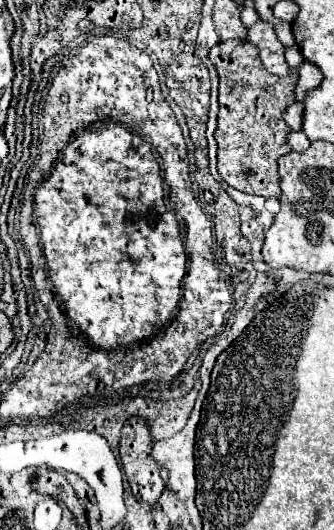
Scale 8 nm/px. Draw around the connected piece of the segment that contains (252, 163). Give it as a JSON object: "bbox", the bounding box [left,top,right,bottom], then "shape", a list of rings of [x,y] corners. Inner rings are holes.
{"bbox":[209,40,297,198],"shape":[[[227,40],[219,42],[211,48],[209,58],[219,74],[219,120],[215,130],[217,140],[217,170],[221,178],[233,186],[235,190],[241,190],[245,194],[255,194],[263,198],[279,198],[279,172],[277,172],[277,158],[291,152],[289,144],[285,142],[285,136],[291,132],[291,128],[283,120],[283,110],[295,102],[295,84],[297,84],[297,70],[291,68],[289,76],[281,80],[281,76],[273,76],[265,72],[257,46],[249,40]]]}

